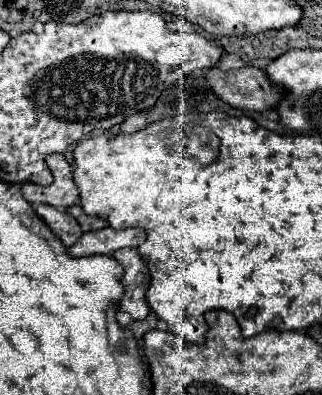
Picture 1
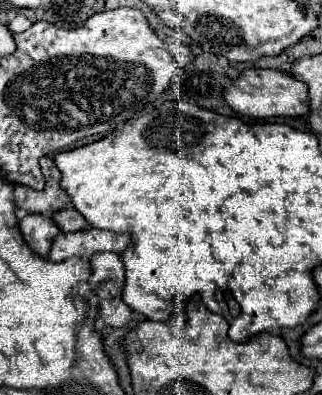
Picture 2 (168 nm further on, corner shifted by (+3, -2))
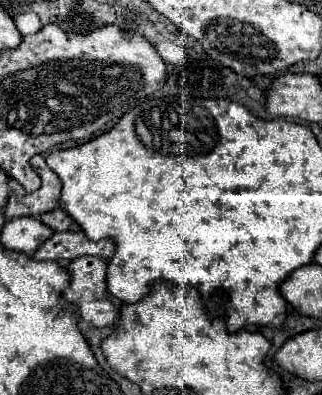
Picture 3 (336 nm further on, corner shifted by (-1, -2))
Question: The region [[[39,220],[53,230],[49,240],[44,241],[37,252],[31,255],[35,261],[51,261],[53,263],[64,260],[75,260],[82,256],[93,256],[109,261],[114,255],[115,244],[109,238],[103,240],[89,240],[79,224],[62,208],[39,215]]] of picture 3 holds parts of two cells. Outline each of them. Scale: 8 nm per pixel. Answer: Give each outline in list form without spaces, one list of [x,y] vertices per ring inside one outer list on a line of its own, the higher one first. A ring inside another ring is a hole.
[[[56,207],[54,211],[46,212],[39,215],[39,220],[48,225],[53,230],[53,233],[73,231],[79,232],[81,228],[79,224],[65,212],[62,208]]]
[[[64,231],[52,233],[49,240],[44,241],[37,252],[31,255],[35,261],[51,261],[53,263],[64,260],[75,260],[82,256],[93,256],[109,261],[114,255],[115,244],[109,238],[103,240],[89,240],[84,231]]]

